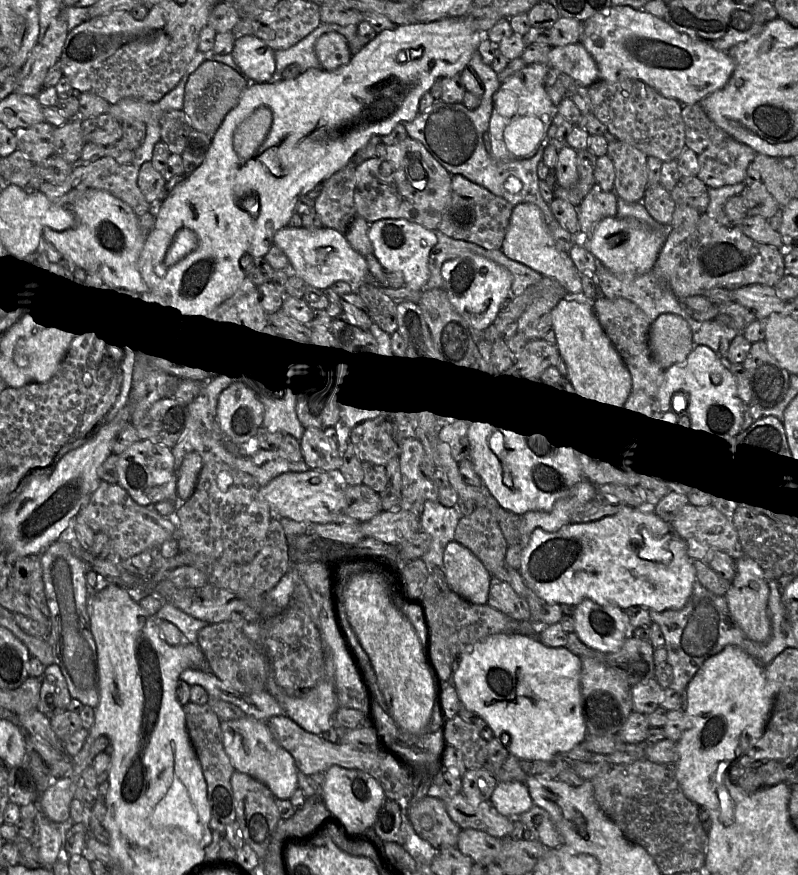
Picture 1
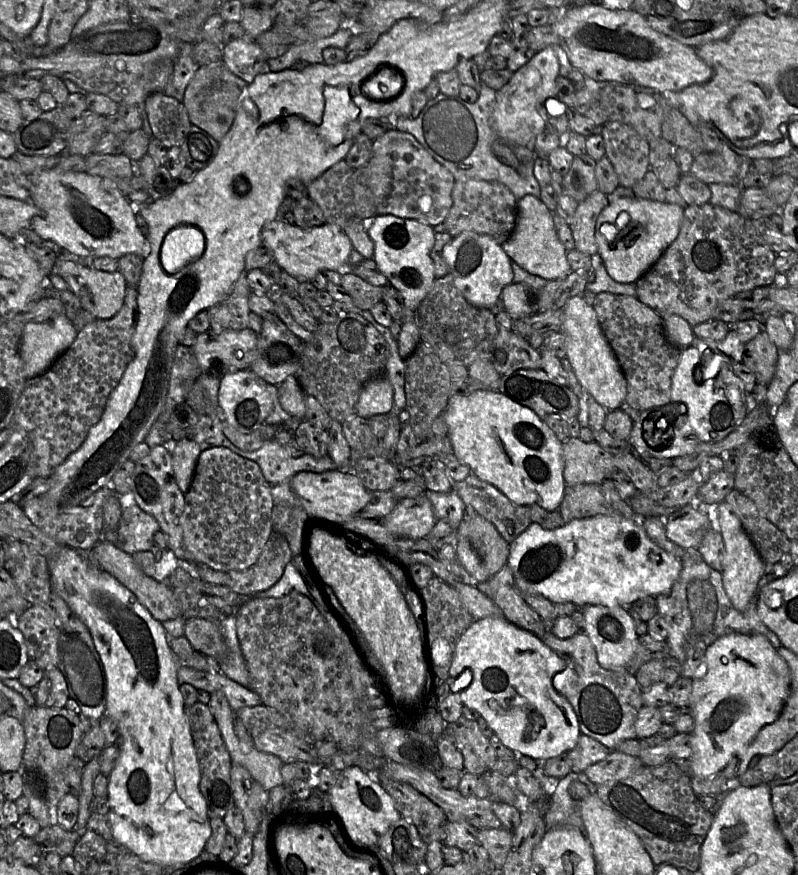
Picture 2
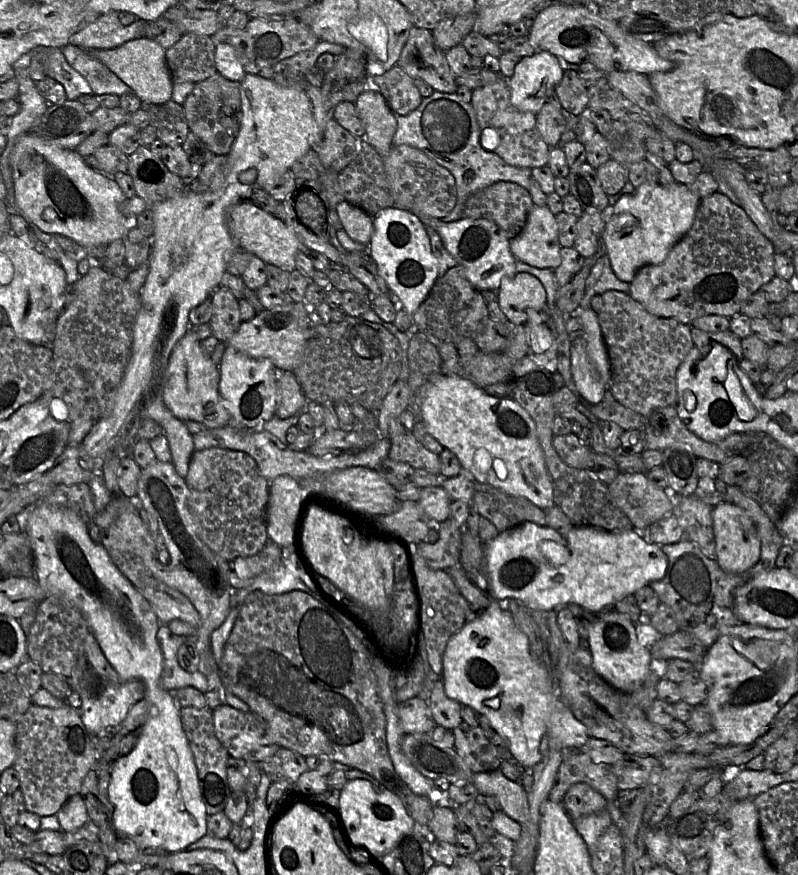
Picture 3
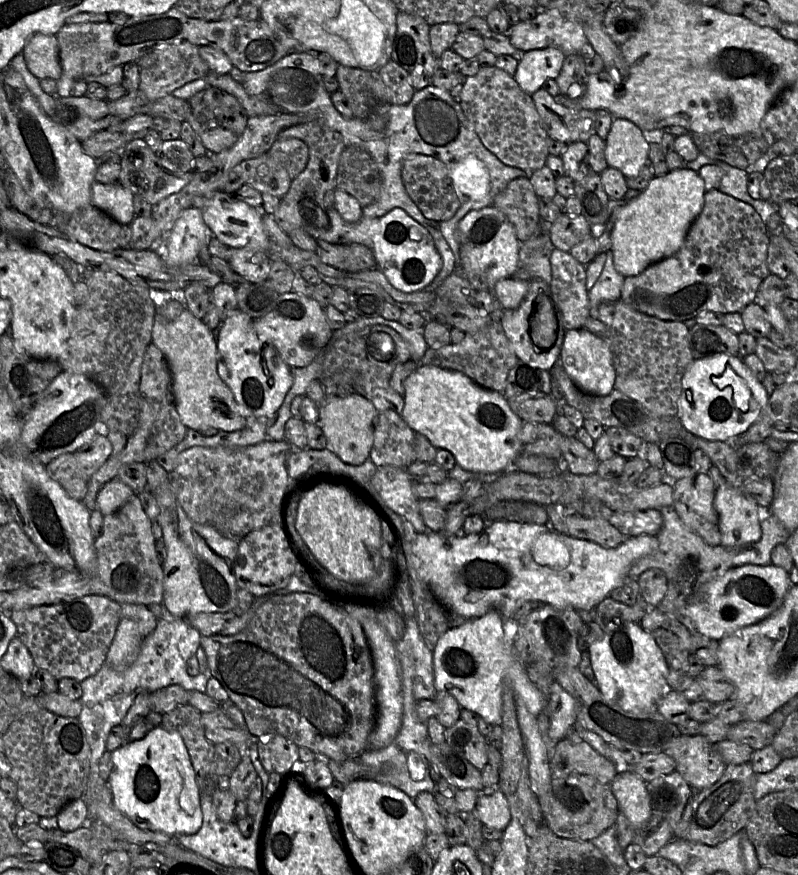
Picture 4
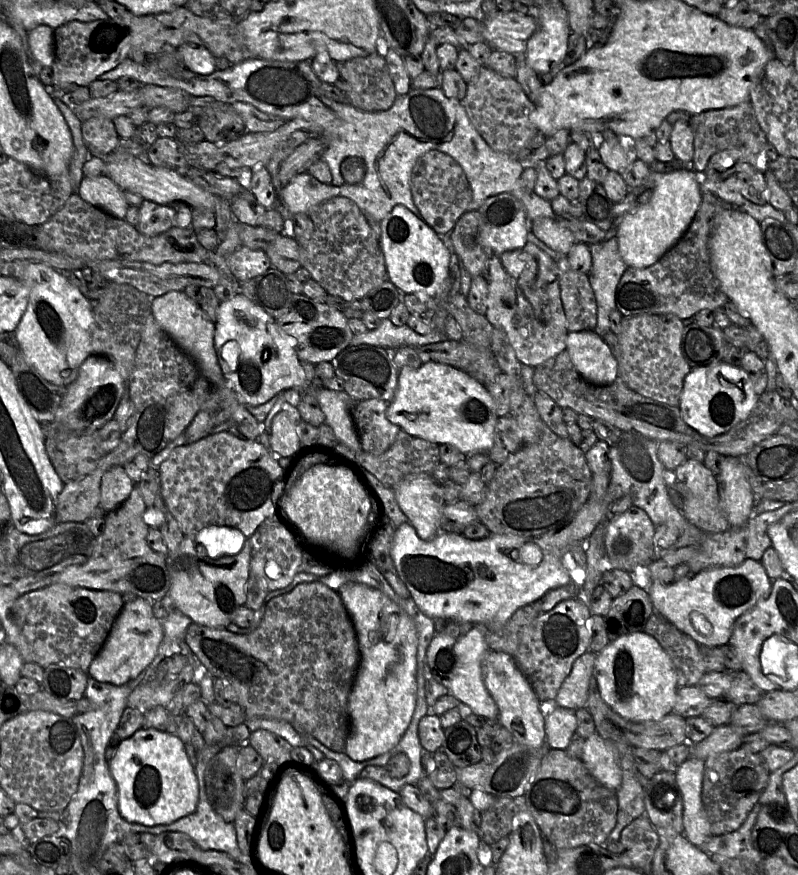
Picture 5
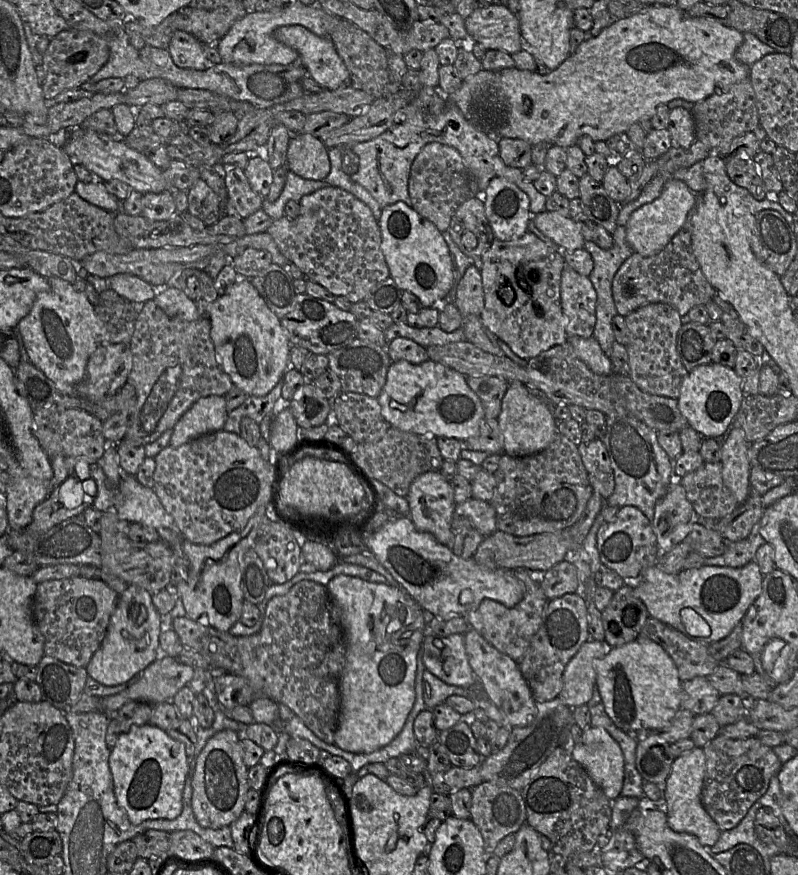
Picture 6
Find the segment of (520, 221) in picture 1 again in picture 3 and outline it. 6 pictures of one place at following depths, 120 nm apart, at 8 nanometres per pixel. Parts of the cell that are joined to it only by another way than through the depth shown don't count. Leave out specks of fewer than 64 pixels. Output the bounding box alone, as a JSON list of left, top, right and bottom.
[510,205,561,269]

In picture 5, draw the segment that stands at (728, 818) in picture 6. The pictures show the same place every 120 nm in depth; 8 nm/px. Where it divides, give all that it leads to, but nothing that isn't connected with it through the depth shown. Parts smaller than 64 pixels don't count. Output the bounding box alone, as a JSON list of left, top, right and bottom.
[701,747,770,836]

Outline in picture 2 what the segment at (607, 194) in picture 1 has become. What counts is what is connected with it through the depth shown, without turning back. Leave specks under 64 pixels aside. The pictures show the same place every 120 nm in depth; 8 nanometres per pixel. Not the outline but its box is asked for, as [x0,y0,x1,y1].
[570,189,608,256]

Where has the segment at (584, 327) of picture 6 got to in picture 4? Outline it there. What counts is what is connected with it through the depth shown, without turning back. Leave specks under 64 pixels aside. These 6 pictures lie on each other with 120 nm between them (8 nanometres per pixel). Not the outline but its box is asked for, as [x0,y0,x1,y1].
[550,248,590,330]

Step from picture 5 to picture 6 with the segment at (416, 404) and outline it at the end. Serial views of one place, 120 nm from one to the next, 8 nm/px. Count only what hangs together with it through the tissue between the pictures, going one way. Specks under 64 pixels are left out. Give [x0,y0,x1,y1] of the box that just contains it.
[377,359,484,441]

